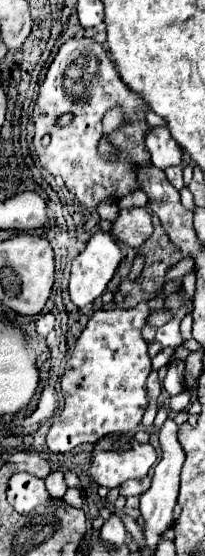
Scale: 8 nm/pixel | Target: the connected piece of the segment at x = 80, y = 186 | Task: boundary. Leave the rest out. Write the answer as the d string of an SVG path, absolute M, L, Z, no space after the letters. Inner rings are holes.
M70 38L60 46L54 62L50 64L32 112L38 160L52 176L62 176L66 188L74 192L80 204L90 212L94 212L104 200L122 200L124 196L140 190L140 182L136 180L138 170L152 166L150 152L144 143L146 134L150 132L146 112L148 102L122 82L102 44L94 38ZM112 108L120 108L126 122L108 136L112 144L118 144L118 154L112 160L104 160L96 152L96 144L102 138L102 118ZM62 114L72 114L72 122L70 126L58 128L56 122Z

